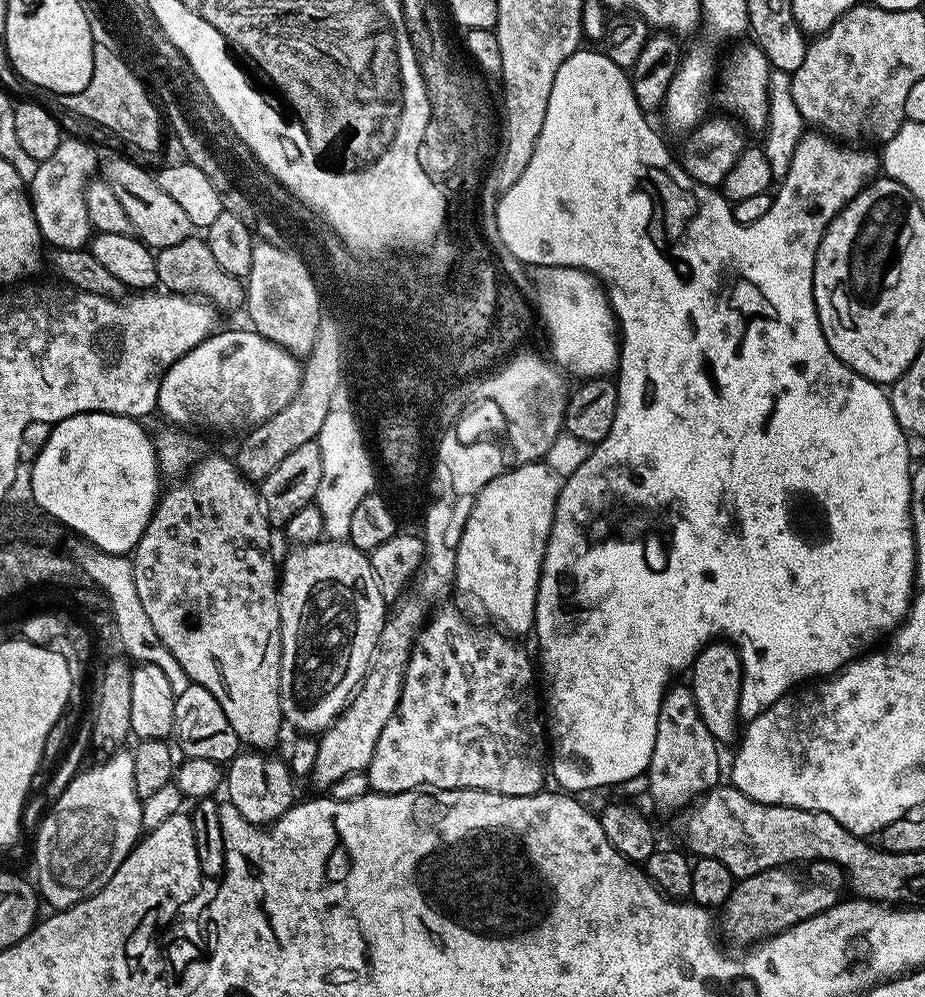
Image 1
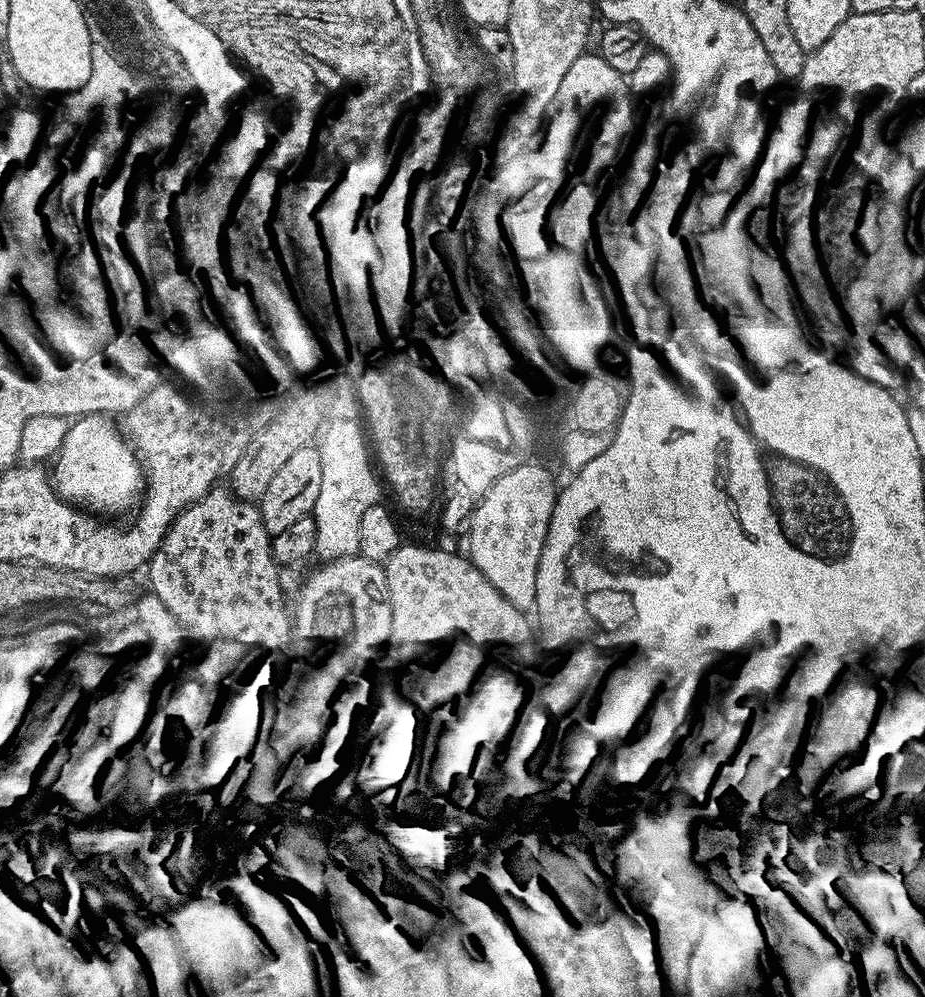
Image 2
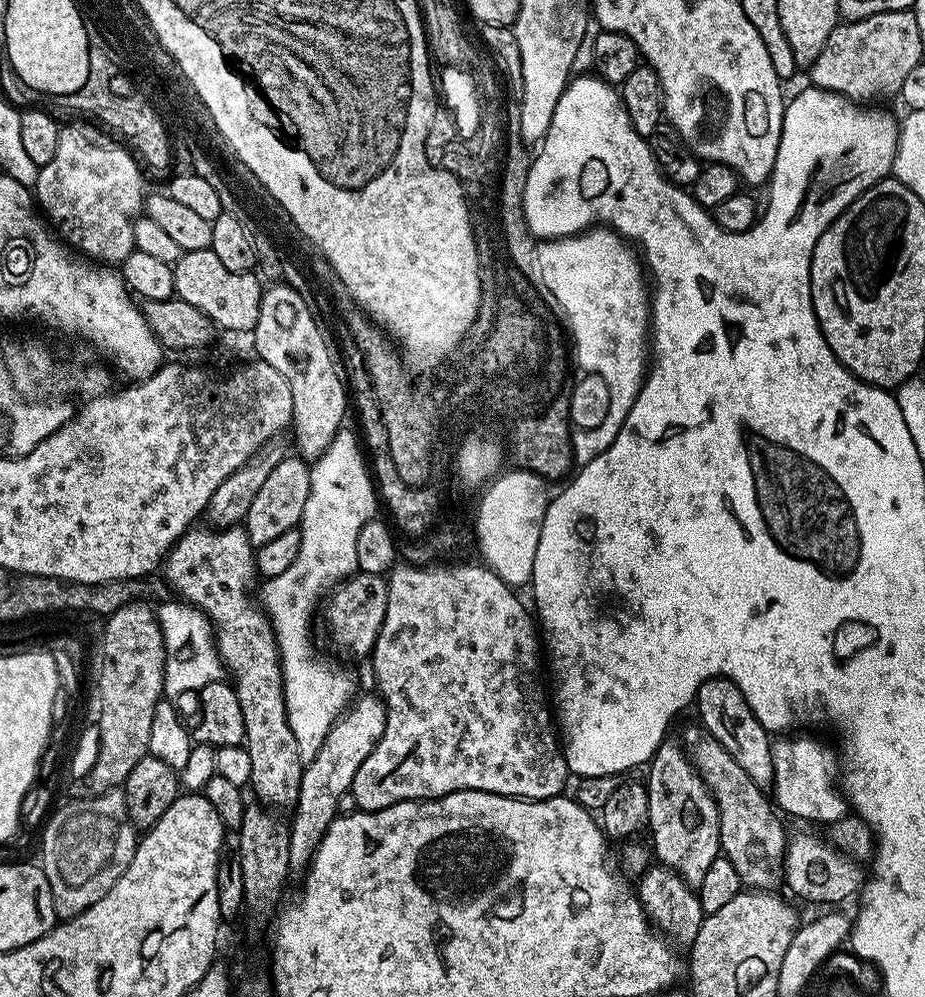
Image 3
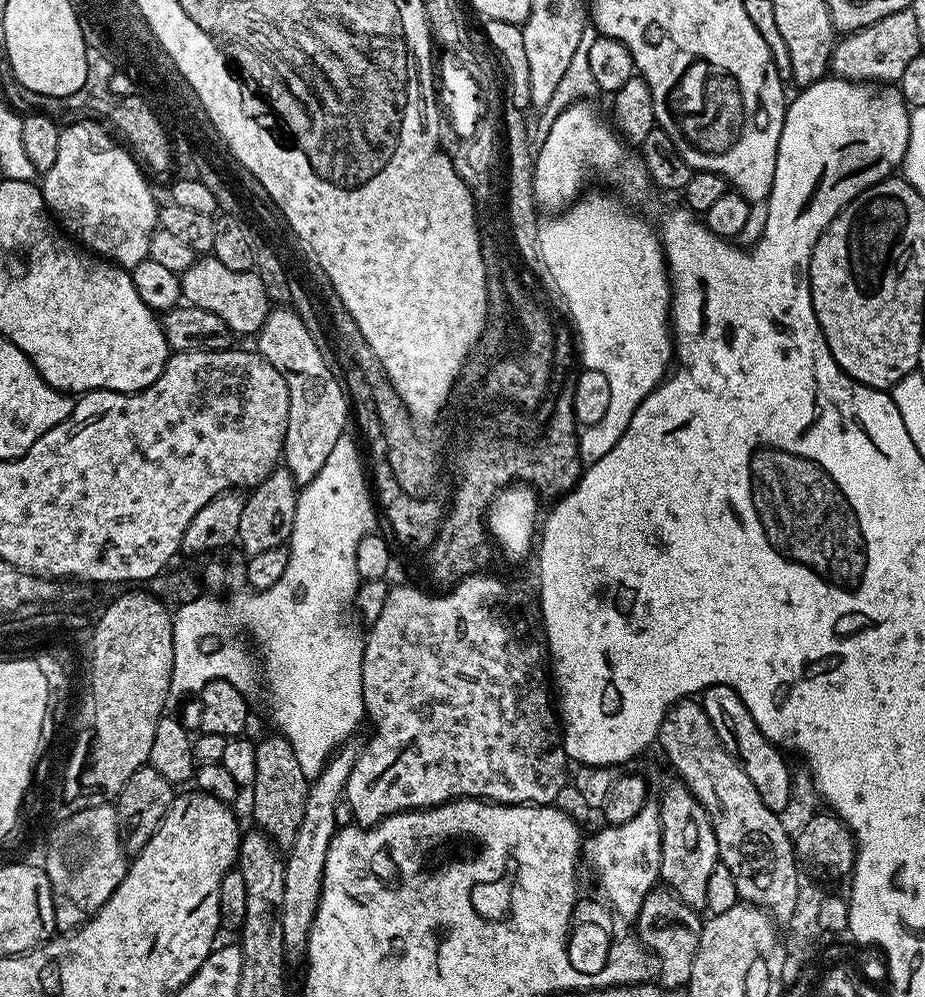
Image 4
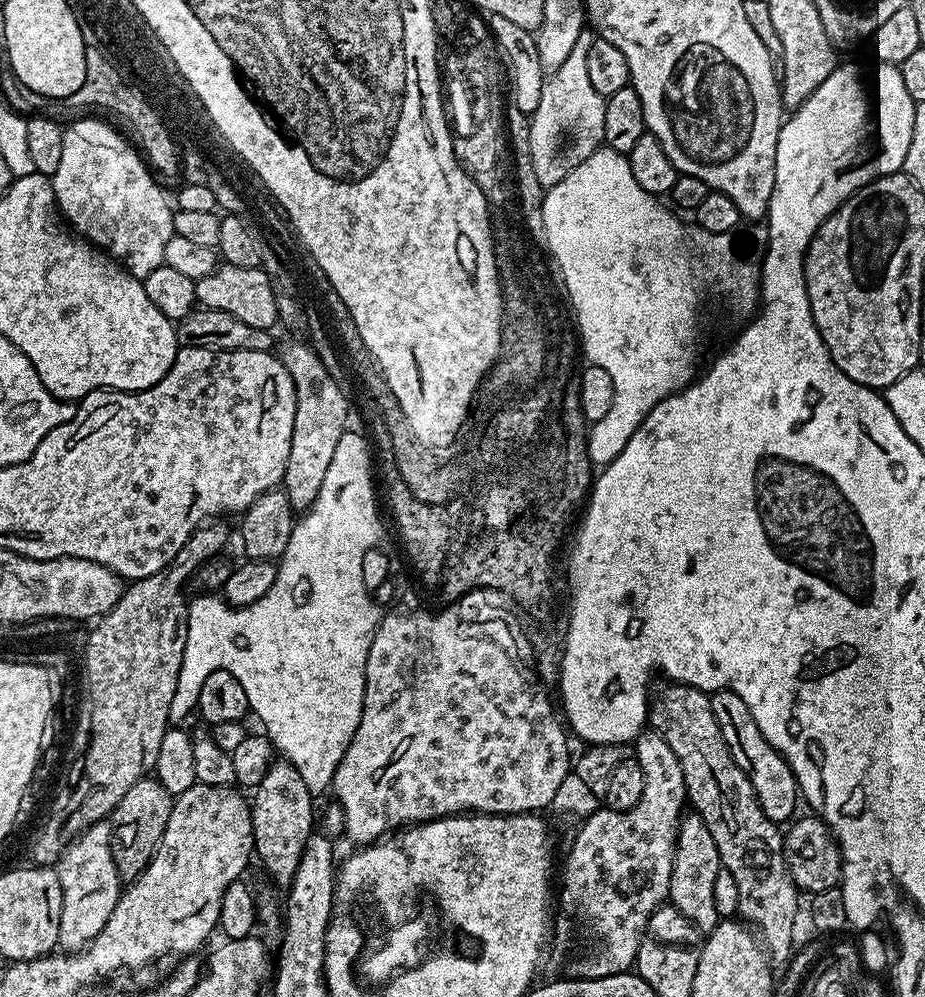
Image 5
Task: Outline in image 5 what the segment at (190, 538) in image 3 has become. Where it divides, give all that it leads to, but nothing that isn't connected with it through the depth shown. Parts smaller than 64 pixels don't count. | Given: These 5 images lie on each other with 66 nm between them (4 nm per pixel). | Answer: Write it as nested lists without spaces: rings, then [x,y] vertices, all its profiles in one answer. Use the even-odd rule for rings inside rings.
[[[283,758],[273,759],[272,765],[266,770],[266,778],[258,782],[250,796],[252,810],[252,847],[255,859],[260,859],[268,876],[276,884],[287,886],[292,883],[294,870],[298,870],[298,862],[302,862],[302,850],[306,850],[306,842],[314,834],[312,828],[312,804],[314,798],[310,790],[306,790],[306,782],[302,782],[298,770],[288,760]]]

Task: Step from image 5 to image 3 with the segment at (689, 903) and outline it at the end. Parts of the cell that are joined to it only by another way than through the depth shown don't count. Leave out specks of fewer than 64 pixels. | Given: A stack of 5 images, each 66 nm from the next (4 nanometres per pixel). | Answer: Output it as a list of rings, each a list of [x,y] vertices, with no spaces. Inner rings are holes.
[[[679,743],[661,744],[652,755],[646,771],[646,787],[650,798],[647,831],[652,832],[651,847],[655,859],[665,868],[679,874],[691,888],[699,889],[710,862],[721,855],[718,806]]]

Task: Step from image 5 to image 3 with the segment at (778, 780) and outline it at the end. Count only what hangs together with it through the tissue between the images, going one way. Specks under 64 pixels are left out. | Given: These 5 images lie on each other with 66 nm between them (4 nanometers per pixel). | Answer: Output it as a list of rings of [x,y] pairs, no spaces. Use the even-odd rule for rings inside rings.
[[[715,676],[712,680],[702,682],[696,692],[695,708],[700,715],[699,723],[727,750],[730,758],[734,758],[734,762],[738,762],[738,766],[742,766],[742,770],[750,774],[757,786],[765,790],[771,789],[774,778],[773,741],[769,732],[758,722],[758,718],[754,718],[754,710],[750,710],[744,692],[738,690],[735,682],[727,676]]]

